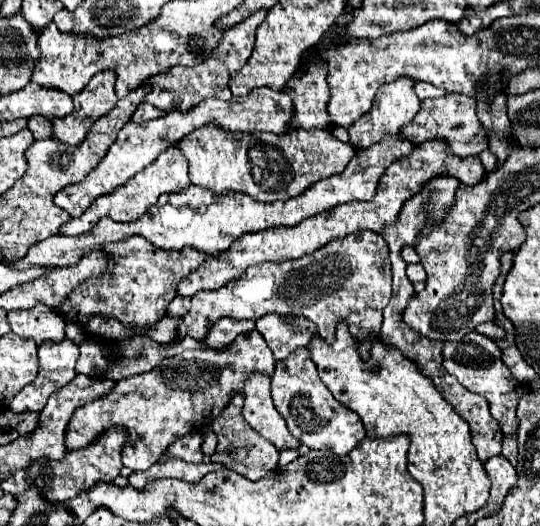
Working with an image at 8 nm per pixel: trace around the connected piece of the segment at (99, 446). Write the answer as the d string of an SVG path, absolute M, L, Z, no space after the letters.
M123 426L107 428L89 446L71 450L63 460L57 460L55 464L51 464L51 472L55 472L55 480L51 480L51 488L47 488L47 498L55 500L55 502L63 502L63 500L69 500L69 498L89 490L93 486L93 482L97 482L97 480L113 482L113 478L117 478L123 468L121 450L127 442L127 434L129 434L127 428L123 428Z

